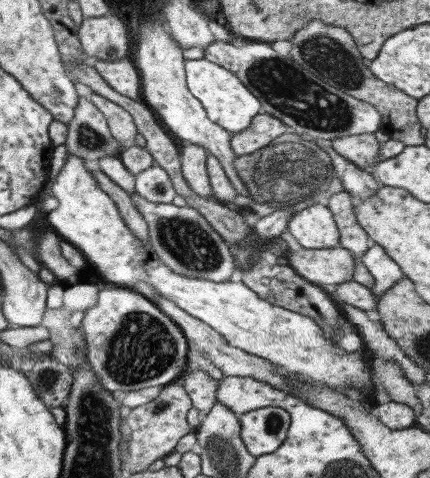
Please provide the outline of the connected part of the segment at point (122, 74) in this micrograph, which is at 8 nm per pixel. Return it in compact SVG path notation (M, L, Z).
M130 57L117 61L93 60L98 73L120 94L140 100L140 72L132 64Z

